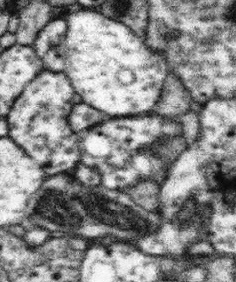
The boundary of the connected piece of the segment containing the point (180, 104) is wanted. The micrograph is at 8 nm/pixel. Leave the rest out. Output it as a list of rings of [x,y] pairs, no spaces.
[[[169,73],[162,87],[159,103],[145,115],[158,114],[161,117],[180,117],[190,111],[192,102],[189,90],[179,82],[178,75]]]

